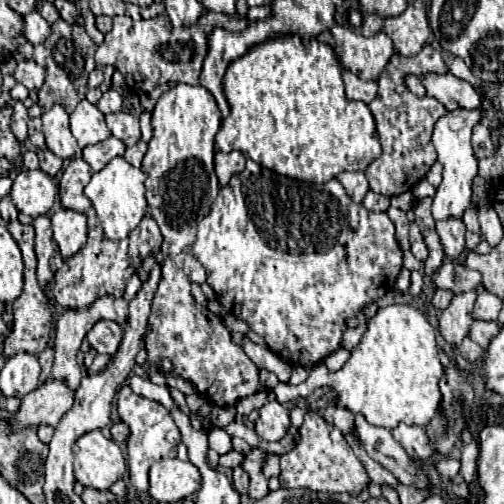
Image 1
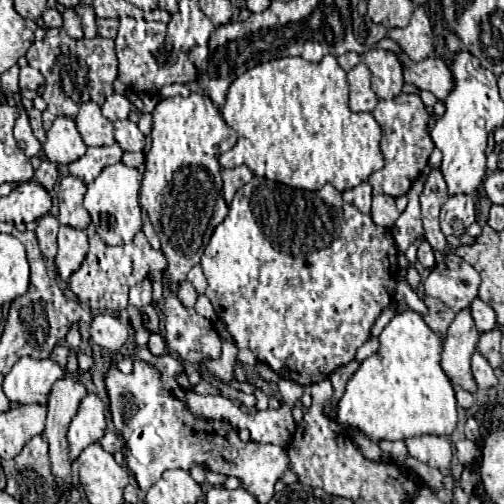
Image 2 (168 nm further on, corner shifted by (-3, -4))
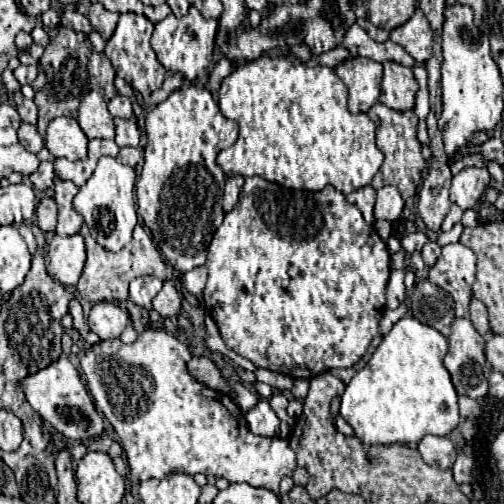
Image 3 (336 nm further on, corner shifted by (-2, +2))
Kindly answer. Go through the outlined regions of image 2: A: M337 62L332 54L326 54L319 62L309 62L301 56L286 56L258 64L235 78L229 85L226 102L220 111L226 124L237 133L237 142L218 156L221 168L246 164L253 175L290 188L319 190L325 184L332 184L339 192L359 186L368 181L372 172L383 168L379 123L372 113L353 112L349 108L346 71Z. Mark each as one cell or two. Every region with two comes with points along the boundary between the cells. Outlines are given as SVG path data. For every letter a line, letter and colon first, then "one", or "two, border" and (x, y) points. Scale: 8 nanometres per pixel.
A: one

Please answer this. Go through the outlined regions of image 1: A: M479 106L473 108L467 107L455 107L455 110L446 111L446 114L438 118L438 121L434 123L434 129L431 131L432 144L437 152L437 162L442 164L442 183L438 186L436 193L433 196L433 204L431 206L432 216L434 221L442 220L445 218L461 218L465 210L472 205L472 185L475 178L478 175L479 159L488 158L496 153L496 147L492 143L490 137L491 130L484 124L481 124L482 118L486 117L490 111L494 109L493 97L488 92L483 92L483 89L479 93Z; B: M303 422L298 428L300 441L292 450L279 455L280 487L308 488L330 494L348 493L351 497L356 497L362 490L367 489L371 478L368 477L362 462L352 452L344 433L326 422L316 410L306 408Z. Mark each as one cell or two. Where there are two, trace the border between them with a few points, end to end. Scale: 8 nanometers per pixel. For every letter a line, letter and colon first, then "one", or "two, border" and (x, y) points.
A: two, border (480, 124), (472, 130), (470, 139), (473, 153), (478, 159)
B: one

